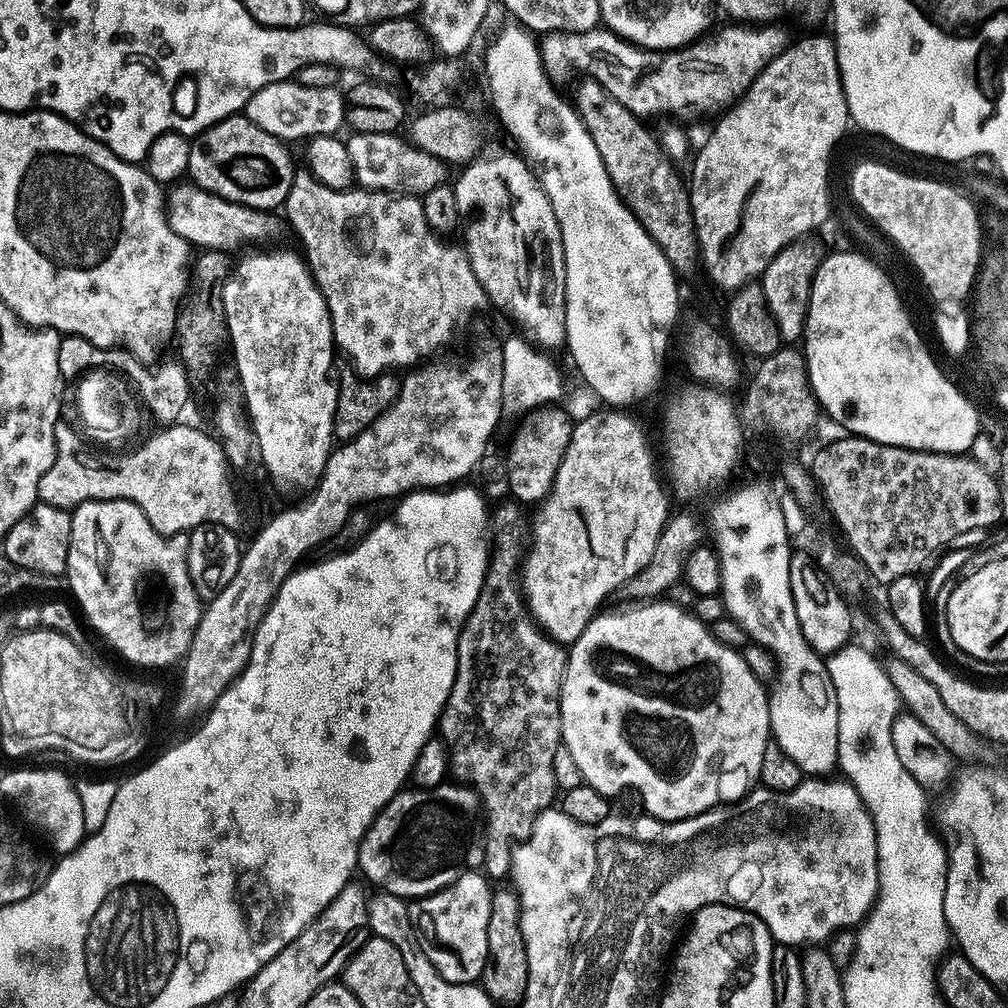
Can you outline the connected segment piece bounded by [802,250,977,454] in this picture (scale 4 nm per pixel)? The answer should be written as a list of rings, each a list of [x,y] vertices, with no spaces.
[[[829,251],[821,260],[812,279],[812,289],[808,299],[808,313],[806,314],[806,322],[802,333],[802,351],[804,361],[808,367],[810,386],[813,394],[816,395],[817,405],[822,409],[823,415],[825,412],[834,423],[841,424],[844,427],[843,431],[845,433],[853,436],[873,440],[879,444],[893,444],[899,448],[916,448],[920,452],[967,453],[969,451],[968,447],[977,439],[976,423],[972,421],[970,410],[966,410],[962,406],[960,396],[956,396],[955,392],[952,392],[952,388],[948,388],[948,384],[944,384],[944,376],[940,376],[940,372],[936,372],[936,368],[930,366],[928,356],[920,356],[920,350],[914,352],[912,348],[904,346],[904,336],[900,334],[900,316],[892,316],[892,312],[896,308],[896,292],[892,292],[892,288],[888,288],[888,280],[884,280],[884,276],[880,276],[880,272],[876,272],[878,265],[872,257],[863,251],[855,251]]]

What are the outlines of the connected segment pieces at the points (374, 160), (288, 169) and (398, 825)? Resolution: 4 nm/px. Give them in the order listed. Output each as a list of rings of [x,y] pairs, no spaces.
[[[357,132],[347,137],[346,146],[358,184],[380,194],[414,195],[420,198],[447,181],[448,166],[444,161],[426,154],[411,141],[404,141],[399,136],[397,133],[384,135]]]
[[[218,123],[214,124],[216,132],[212,132],[210,127],[202,131],[196,137],[191,139],[190,159],[188,167],[189,179],[196,184],[197,187],[206,190],[208,193],[214,194],[216,197],[222,198],[224,201],[230,201],[232,196],[236,196],[236,204],[240,204],[243,200],[248,200],[248,208],[258,209],[260,211],[277,211],[288,196],[272,196],[272,192],[264,192],[264,196],[252,196],[252,192],[240,192],[238,188],[220,188],[220,192],[216,193],[216,188],[212,188],[212,168],[216,168],[216,164],[223,164],[234,155],[259,155],[264,156],[265,160],[272,163],[272,167],[276,168],[276,172],[284,172],[284,176],[288,176],[288,186],[293,188],[293,180],[298,171],[297,165],[294,166],[294,158],[287,149],[287,143],[278,139],[276,144],[260,144],[260,148],[256,148],[256,144],[240,144],[240,140],[236,140],[236,136],[232,136],[232,132],[224,132],[224,128],[220,128]]]
[[[445,782],[436,788],[413,787],[412,792],[401,790],[383,810],[372,819],[364,837],[360,840],[359,871],[382,892],[405,898],[428,896],[453,884],[465,871],[464,859],[468,856],[467,867],[479,869],[484,862],[484,829],[480,798],[467,786]]]

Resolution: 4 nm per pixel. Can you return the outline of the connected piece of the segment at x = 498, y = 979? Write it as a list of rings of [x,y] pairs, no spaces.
[[[497,887],[492,893],[490,922],[486,926],[486,942],[488,943],[488,965],[484,967],[482,977],[484,993],[492,999],[493,1005],[519,1005],[528,985],[528,955],[520,925],[520,899],[511,887]]]

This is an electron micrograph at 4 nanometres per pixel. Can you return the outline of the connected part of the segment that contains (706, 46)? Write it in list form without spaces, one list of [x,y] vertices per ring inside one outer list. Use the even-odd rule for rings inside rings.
[[[776,24],[729,25],[683,48],[664,51],[637,48],[607,30],[550,32],[539,41],[540,61],[549,80],[560,82],[563,76],[571,74],[573,68],[581,72],[581,77],[600,83],[609,97],[639,118],[664,116],[690,106],[694,116],[716,110],[720,112],[740,99],[754,78],[778,54],[784,52],[790,42]]]

